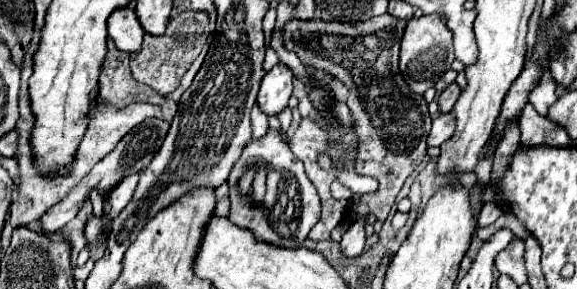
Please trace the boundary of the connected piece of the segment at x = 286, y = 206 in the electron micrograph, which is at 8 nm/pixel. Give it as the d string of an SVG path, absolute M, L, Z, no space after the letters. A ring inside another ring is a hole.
M268 129L268 133L262 139L250 141L246 145L242 157L238 159L238 163L234 165L234 169L232 169L230 177L228 177L228 185L230 185L230 201L232 201L228 219L232 223L236 223L238 227L242 227L242 229L250 229L254 239L258 239L260 243L270 243L270 245L286 247L286 249L300 247L304 243L304 239L308 237L310 229L320 219L320 197L316 193L316 187L308 179L308 175L306 175L302 163L296 159L296 155L290 153L286 141L282 141L280 131ZM248 169L280 171L282 181L284 181L278 187L280 201L276 201L272 207L266 207L264 201L256 201L250 191L242 193L242 189L248 187L248 181L244 181L244 173Z

